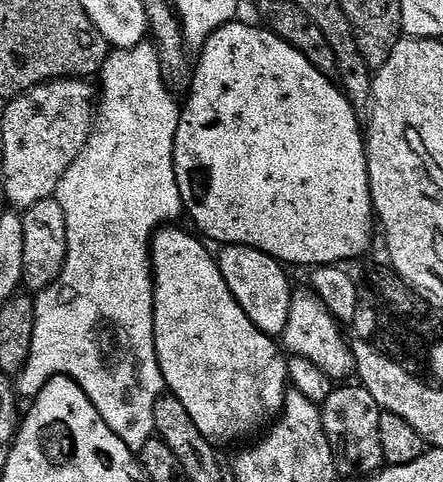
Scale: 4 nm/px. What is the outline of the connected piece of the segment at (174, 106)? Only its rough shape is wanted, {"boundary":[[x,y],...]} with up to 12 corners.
{"boundary":[[111,51],[56,199],[66,254],[16,376],[81,386],[134,453],[164,392],[152,234],[180,104]]}

